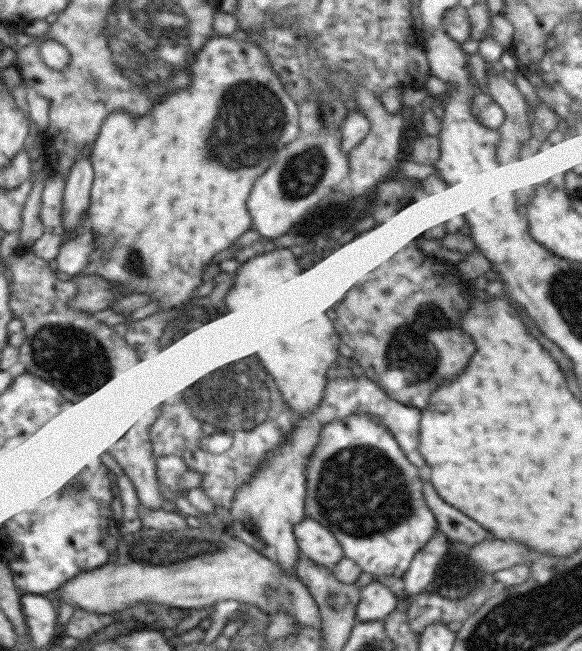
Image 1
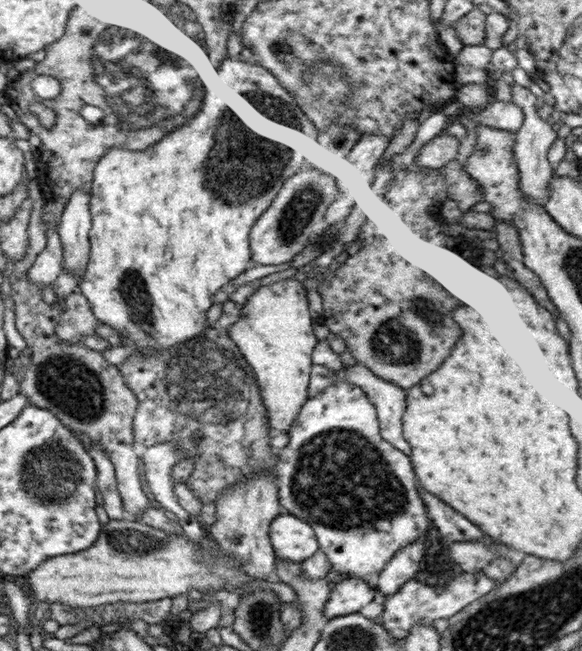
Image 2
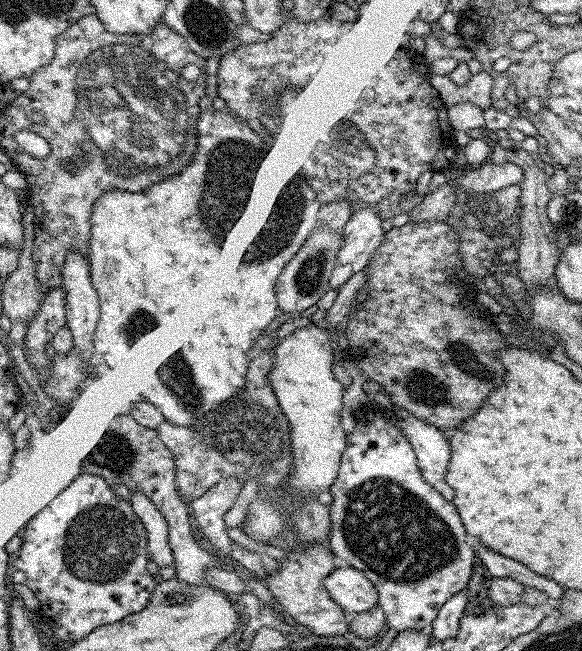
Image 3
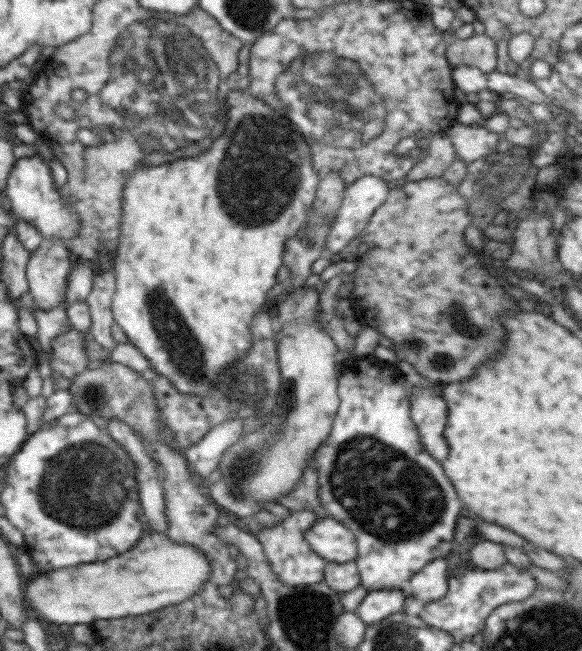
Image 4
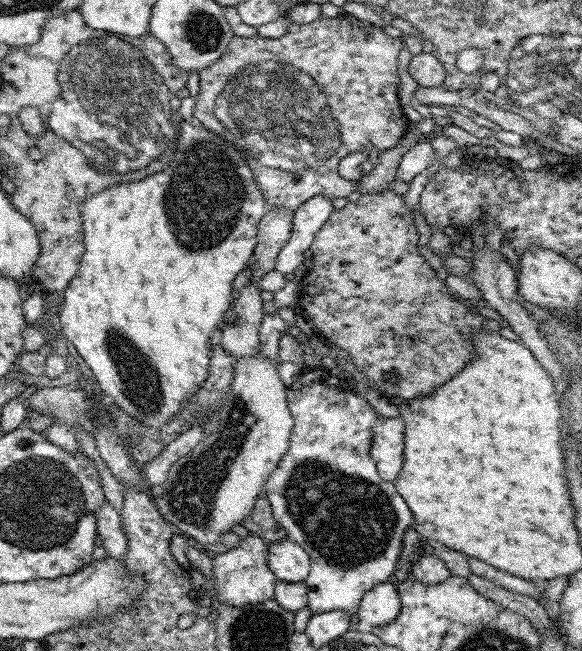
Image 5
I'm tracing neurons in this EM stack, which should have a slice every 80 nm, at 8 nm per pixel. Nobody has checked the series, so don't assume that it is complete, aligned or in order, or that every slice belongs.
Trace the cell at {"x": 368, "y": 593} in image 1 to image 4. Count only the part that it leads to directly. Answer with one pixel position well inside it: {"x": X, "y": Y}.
{"x": 378, "y": 605}

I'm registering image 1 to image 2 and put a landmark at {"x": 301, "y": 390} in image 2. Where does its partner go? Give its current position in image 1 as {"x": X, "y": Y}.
{"x": 321, "y": 404}

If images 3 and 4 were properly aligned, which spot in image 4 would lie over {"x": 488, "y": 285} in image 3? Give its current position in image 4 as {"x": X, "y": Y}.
{"x": 483, "y": 242}

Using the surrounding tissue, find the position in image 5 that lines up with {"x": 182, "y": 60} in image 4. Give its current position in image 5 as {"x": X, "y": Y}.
{"x": 130, "y": 76}

